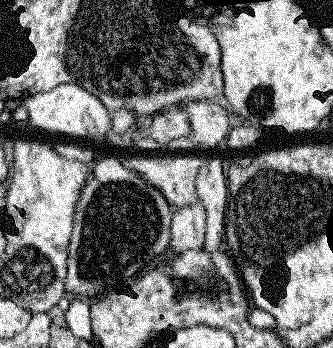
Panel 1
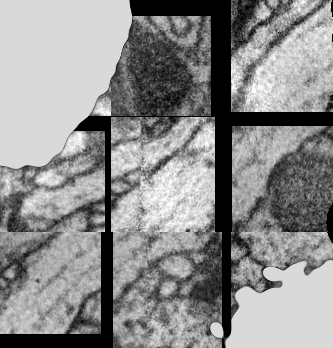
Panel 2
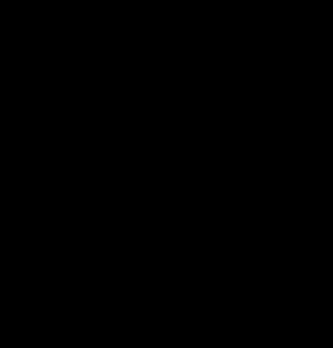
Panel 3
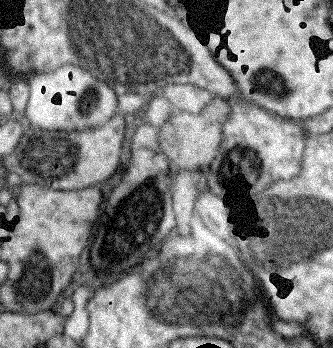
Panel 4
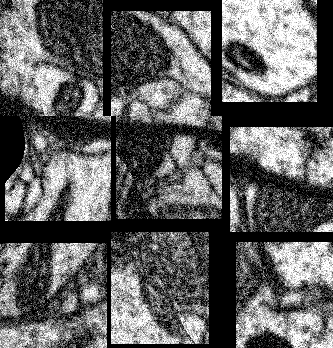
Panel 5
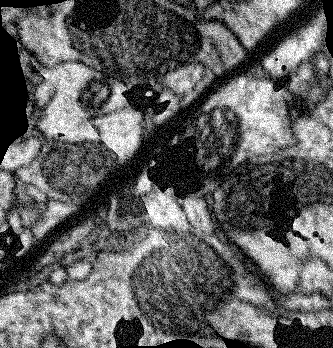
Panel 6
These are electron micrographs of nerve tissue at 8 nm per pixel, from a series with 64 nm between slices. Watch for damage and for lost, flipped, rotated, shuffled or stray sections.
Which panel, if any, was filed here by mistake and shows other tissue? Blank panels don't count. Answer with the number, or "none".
2

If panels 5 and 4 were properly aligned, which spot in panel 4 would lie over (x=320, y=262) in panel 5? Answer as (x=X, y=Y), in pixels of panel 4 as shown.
(x=322, y=290)

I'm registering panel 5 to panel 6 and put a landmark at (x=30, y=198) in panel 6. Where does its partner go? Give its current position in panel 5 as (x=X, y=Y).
(x=40, y=153)

